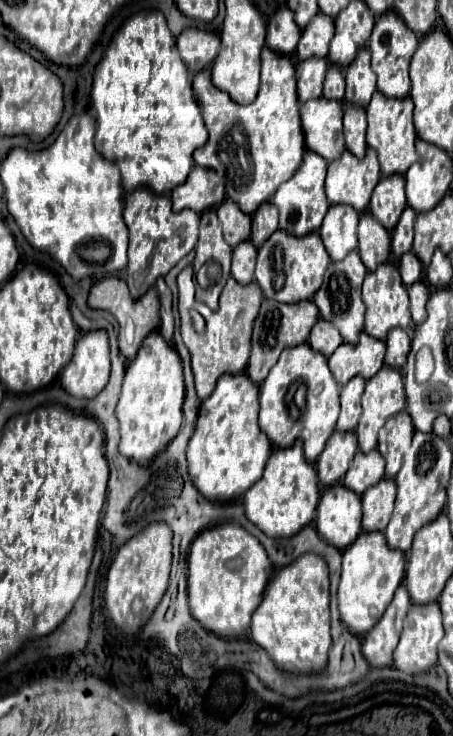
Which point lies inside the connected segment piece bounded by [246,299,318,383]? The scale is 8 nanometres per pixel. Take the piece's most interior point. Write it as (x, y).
(278, 326)

